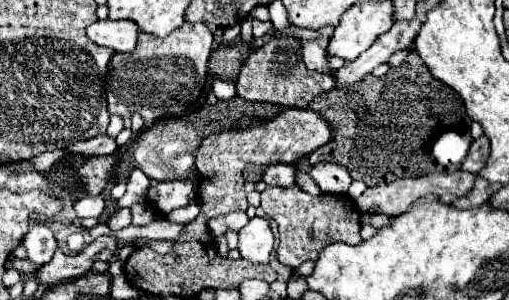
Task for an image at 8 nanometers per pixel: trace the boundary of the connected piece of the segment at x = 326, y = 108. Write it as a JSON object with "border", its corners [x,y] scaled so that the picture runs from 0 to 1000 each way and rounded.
{"border":[[[817,177],[802,183],[790,223],[766,230],[750,257],[723,250],[715,257],[715,270],[707,270],[707,283],[695,283],[692,297],[652,297],[621,323],[609,363],[629,390],[637,390],[656,443],[652,470],[644,470],[637,490],[621,497],[609,517],[609,543],[621,550],[629,537],[652,537],[652,543],[676,550],[692,597],[707,597],[723,623],[766,610],[786,590],[841,583],[845,570],[857,563],[857,543],[845,517],[845,490],[857,470],[857,457],[884,430],[916,450],[916,377],[912,377],[912,343],[904,337],[904,317],[880,283],[872,283],[868,270],[853,263],[841,243],[841,223],[833,217],[833,203]]]}

